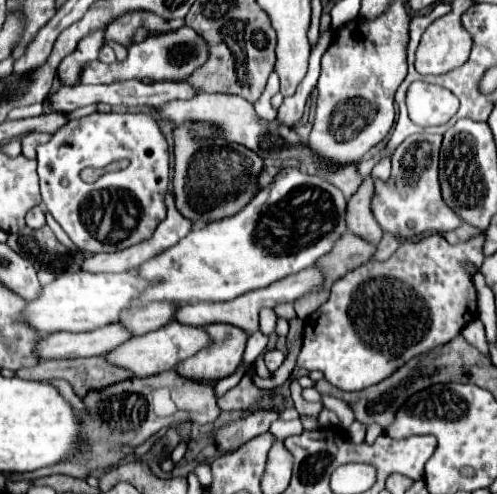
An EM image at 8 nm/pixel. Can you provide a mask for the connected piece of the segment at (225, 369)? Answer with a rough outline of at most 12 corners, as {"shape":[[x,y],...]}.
{"shape":[[209,324],[213,344],[175,368],[193,382],[227,378],[243,364],[247,334]]}

